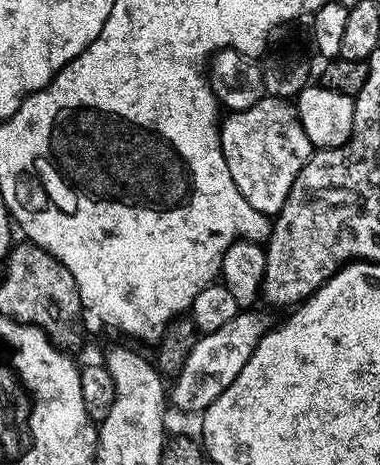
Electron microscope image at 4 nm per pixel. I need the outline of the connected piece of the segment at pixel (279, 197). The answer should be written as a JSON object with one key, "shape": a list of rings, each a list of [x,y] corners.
{"shape":[[[271,96],[258,100],[254,108],[231,111],[220,123],[220,147],[238,192],[246,196],[250,208],[269,216],[279,214],[298,172],[314,153],[295,105],[289,99]]]}

